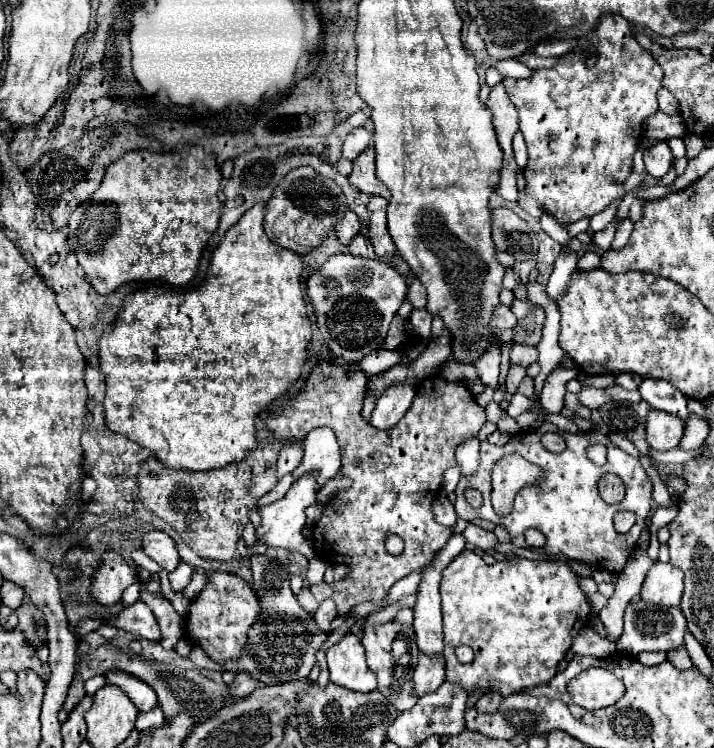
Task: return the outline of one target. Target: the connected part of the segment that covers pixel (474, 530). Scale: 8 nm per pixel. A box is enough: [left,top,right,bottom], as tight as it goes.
[464,523,498,551]

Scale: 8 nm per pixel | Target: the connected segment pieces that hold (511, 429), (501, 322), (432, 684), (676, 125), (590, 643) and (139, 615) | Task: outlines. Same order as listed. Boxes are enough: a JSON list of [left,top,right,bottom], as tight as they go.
[[497,414,521,436],[492,305,516,329],[412,655,444,697],[644,111,686,141],[572,627,616,659],[106,601,160,641]]

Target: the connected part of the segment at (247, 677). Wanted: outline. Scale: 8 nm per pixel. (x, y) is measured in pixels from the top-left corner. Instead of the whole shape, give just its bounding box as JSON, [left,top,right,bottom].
[228,671,258,697]

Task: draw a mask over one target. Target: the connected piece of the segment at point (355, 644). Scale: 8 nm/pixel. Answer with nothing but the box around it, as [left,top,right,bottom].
[326,633,376,693]

